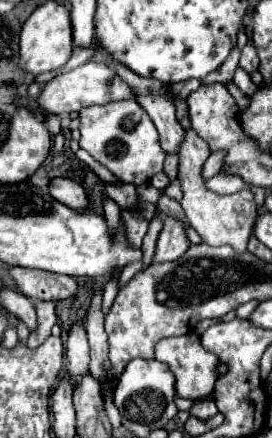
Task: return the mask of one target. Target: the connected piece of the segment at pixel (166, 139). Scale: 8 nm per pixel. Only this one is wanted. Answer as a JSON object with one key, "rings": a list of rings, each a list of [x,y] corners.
{"rings":[[[118,62],[114,64],[114,70],[116,74],[120,74],[120,80],[132,88],[136,102],[156,124],[164,152],[178,152],[178,146],[184,140],[184,128],[176,120],[174,100],[168,98],[166,84],[152,78],[140,78],[138,74],[132,74],[132,70],[118,66]]]}

